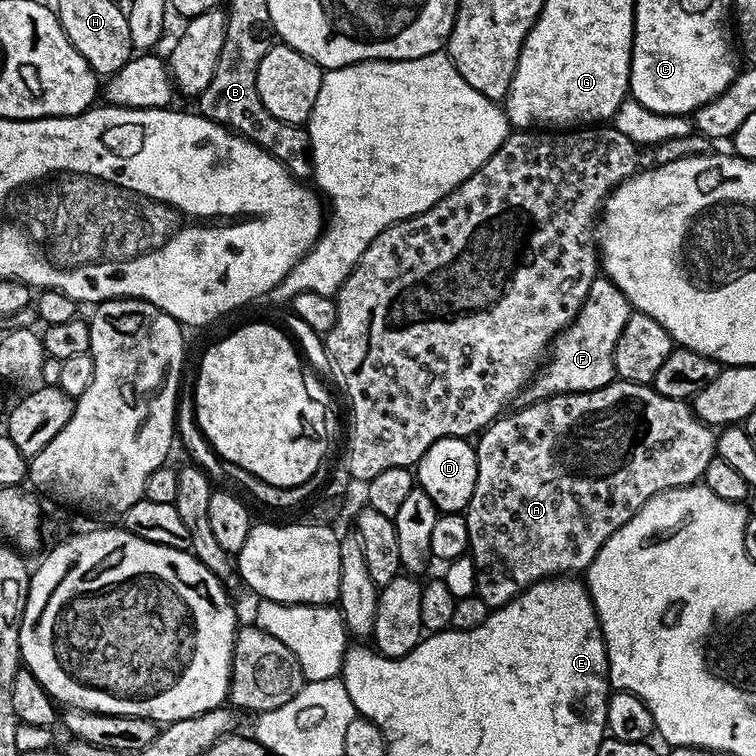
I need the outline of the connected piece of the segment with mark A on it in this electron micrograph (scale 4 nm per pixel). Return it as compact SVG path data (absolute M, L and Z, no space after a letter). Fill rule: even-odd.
M617 378L598 390L547 396L544 400L534 400L525 405L525 408L520 408L517 412L509 411L493 420L483 432L479 433L474 444L476 450L474 494L463 515L468 531L468 552L476 567L475 595L480 596L482 602L486 602L489 610L502 607L518 594L522 594L530 585L537 584L539 580L583 573L591 566L598 550L602 550L606 538L610 538L614 530L626 526L626 522L630 522L630 518L634 518L634 514L642 510L646 501L657 496L659 492L668 492L671 488L684 488L687 484L703 481L706 466L710 466L710 462L717 456L716 432L698 419L691 403L666 398L646 384L635 384Z

